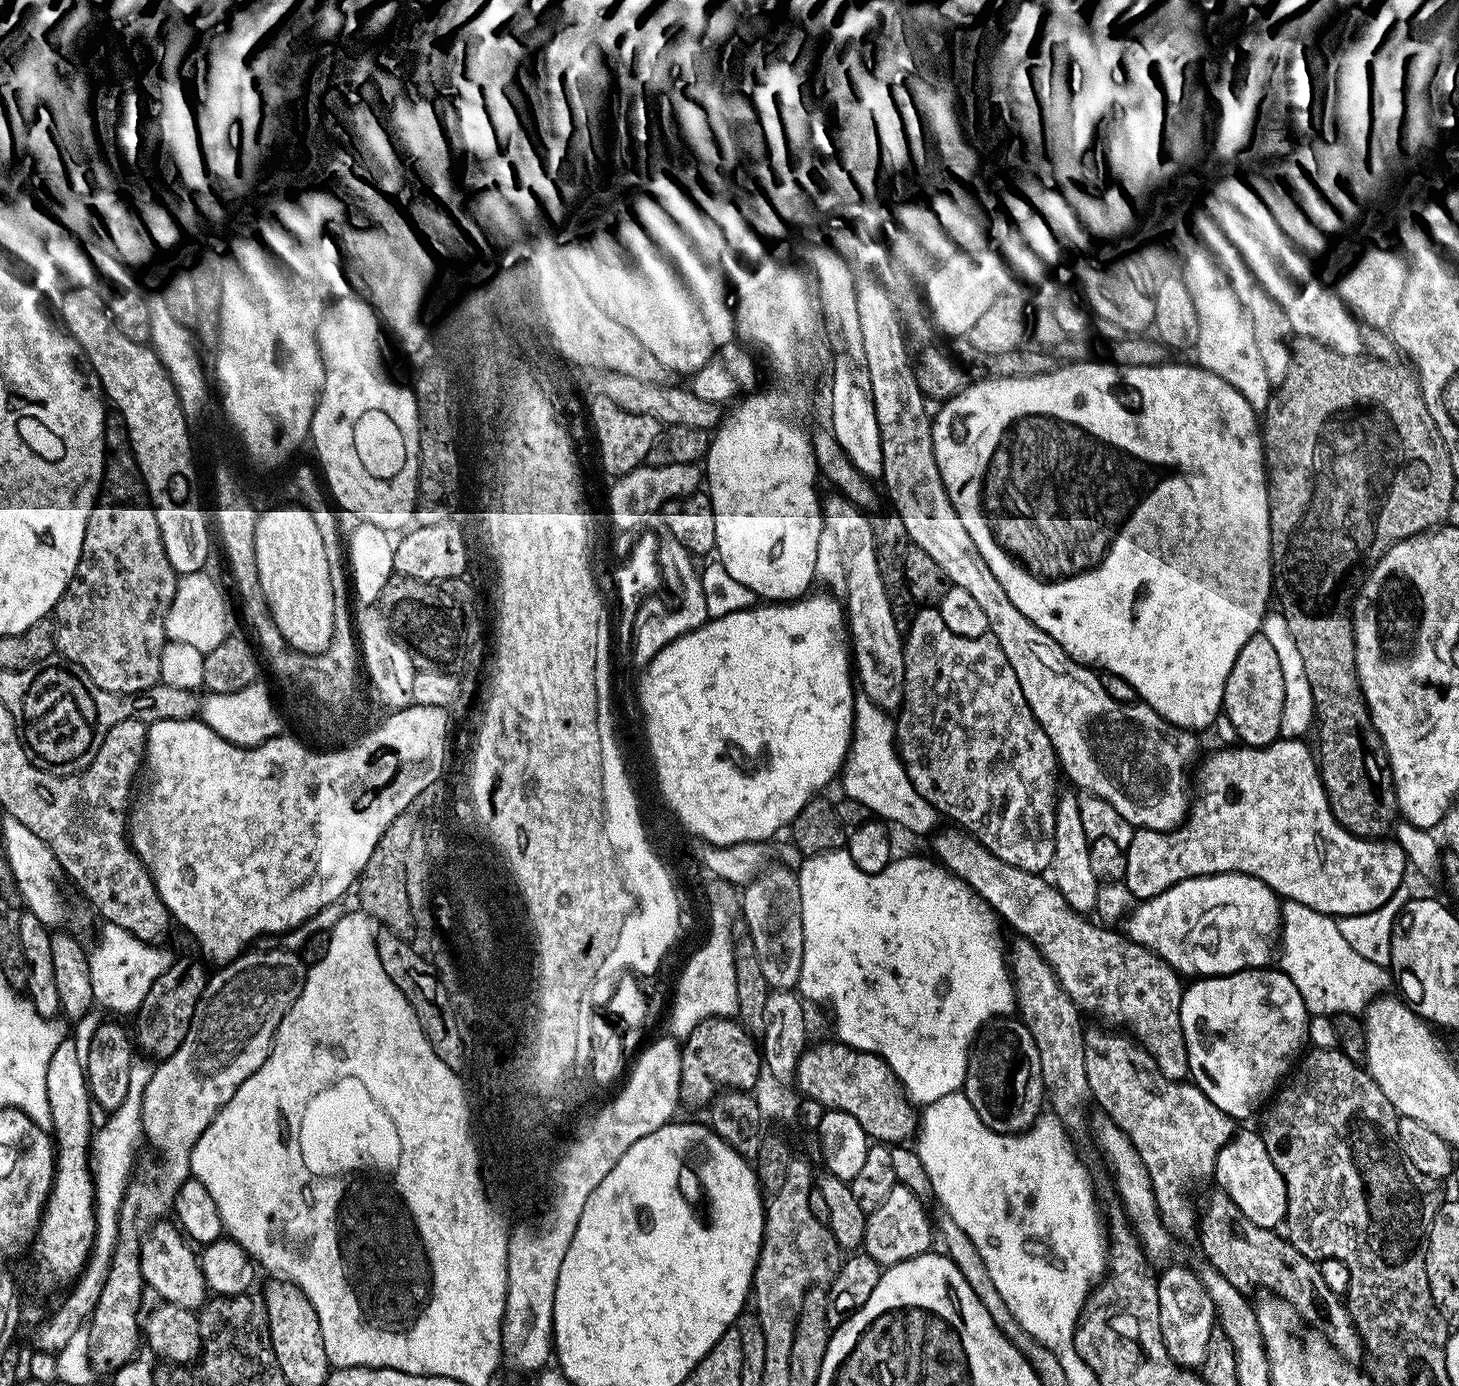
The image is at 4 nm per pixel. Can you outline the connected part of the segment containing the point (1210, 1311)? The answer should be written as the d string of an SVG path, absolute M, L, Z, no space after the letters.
M1178 1264L1168 1267L1157 1277L1159 1328L1161 1345L1168 1350L1174 1364L1197 1369L1205 1358L1210 1334L1216 1325L1216 1307L1200 1280L1199 1273Z

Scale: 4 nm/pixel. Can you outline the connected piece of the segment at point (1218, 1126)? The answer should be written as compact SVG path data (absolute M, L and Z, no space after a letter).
M1099 1026L1100 1028L1089 1027L1084 1034L1084 1053L1086 1054L1086 1082L1090 1082L1090 1090L1092 1091L1092 1100L1097 1104L1099 1111L1103 1115L1109 1116L1111 1120L1119 1128L1124 1131L1126 1138L1130 1140L1134 1146L1134 1150L1138 1150L1138 1158L1142 1158L1142 1166L1146 1166L1146 1170L1150 1176L1152 1183L1152 1193L1156 1199L1156 1205L1160 1211L1160 1217L1164 1223L1165 1228L1172 1233L1173 1237L1188 1240L1197 1235L1198 1232L1198 1208L1192 1205L1192 1200L1188 1195L1192 1192L1192 1187L1195 1186L1199 1180L1213 1179L1216 1170L1216 1159L1222 1150L1222 1146L1226 1146L1232 1141L1234 1133L1237 1131L1237 1121L1232 1117L1226 1115L1222 1110L1218 1110L1218 1106L1214 1106L1214 1102L1210 1102L1210 1098L1206 1098L1204 1091L1191 1082L1182 1080L1171 1080L1166 1078L1166 1074L1162 1074L1162 1070L1158 1070L1158 1066L1154 1062L1154 1058L1138 1043L1131 1035L1125 1034L1120 1030L1109 1030L1107 1027Z

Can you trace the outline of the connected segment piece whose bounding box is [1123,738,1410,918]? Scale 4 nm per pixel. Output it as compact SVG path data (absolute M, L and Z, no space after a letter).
M1279 739L1265 748L1249 748L1247 746L1220 746L1217 752L1205 755L1199 761L1194 772L1194 799L1191 801L1188 815L1184 817L1183 824L1179 828L1173 828L1171 832L1155 832L1141 828L1133 831L1132 840L1126 845L1128 857L1126 858L1126 874L1123 882L1129 888L1137 901L1149 900L1152 896L1162 894L1170 886L1174 886L1183 880L1189 880L1195 876L1209 876L1215 872L1241 872L1247 876L1258 878L1270 886L1270 890L1284 900L1302 902L1302 906L1310 906L1310 910L1318 910L1322 914L1333 918L1366 914L1368 911L1378 910L1383 904L1399 892L1404 884L1404 871L1409 871L1408 859L1404 857L1402 846L1388 838L1365 838L1356 836L1353 832L1346 831L1334 818L1330 810L1328 796L1324 793L1324 783L1320 781L1320 770L1317 757L1304 745L1303 739L1286 740Z

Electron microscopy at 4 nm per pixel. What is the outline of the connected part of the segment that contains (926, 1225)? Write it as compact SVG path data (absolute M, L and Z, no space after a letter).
M896 1184L894 1190L890 1190L886 1202L882 1202L878 1210L868 1213L863 1252L881 1266L891 1266L929 1251L934 1244L934 1224L930 1212L928 1216L924 1209L924 1203L921 1197L914 1195L906 1186Z

